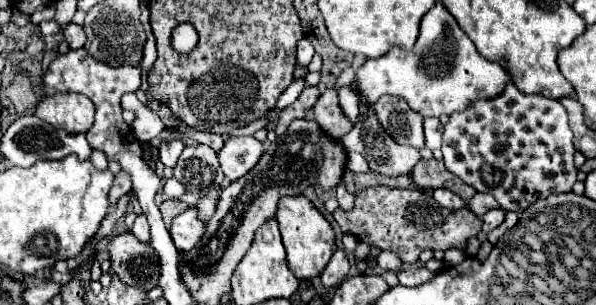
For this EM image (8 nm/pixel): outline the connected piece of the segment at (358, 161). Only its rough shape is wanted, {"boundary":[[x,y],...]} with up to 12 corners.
{"boundary":[[348,154],[347,168],[354,173],[370,170],[366,158]]}

